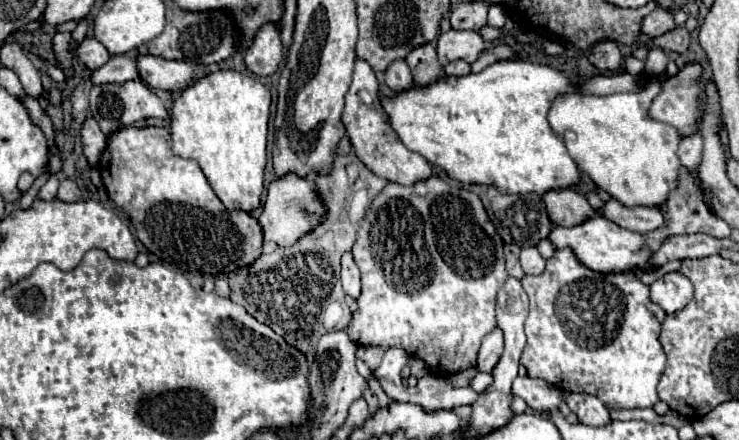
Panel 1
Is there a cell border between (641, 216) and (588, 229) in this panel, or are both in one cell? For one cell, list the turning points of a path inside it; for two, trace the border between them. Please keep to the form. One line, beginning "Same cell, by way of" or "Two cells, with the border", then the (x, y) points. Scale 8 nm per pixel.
Two cells, with the border (597, 214), (604, 217), (604, 219), (608, 219), (608, 221), (613, 221), (624, 229), (642, 234)

